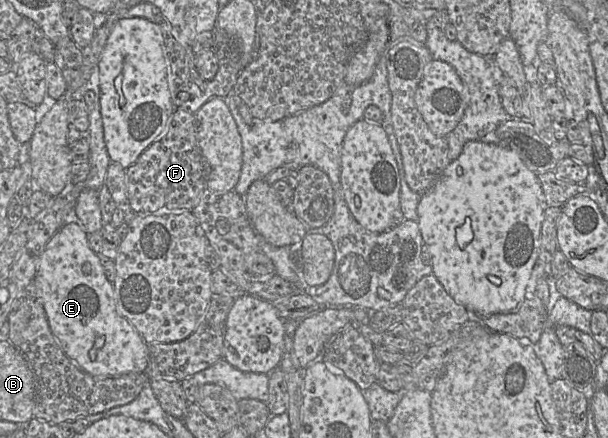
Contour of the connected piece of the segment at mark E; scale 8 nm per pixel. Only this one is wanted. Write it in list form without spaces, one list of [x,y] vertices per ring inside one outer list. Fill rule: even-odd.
[[[78,221],[65,222],[48,241],[33,283],[54,337],[80,369],[99,377],[146,371],[149,344],[118,312],[113,283],[107,279],[102,259],[90,247]]]

